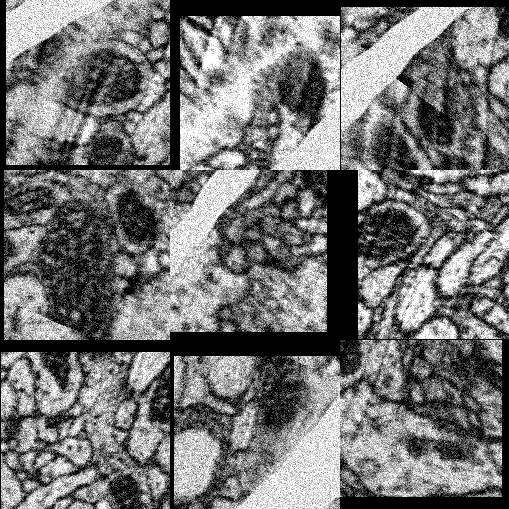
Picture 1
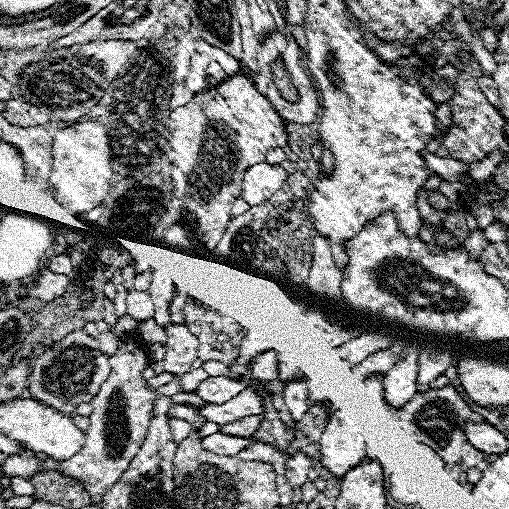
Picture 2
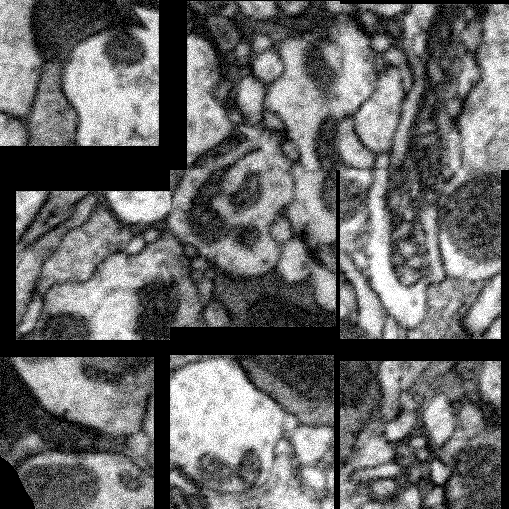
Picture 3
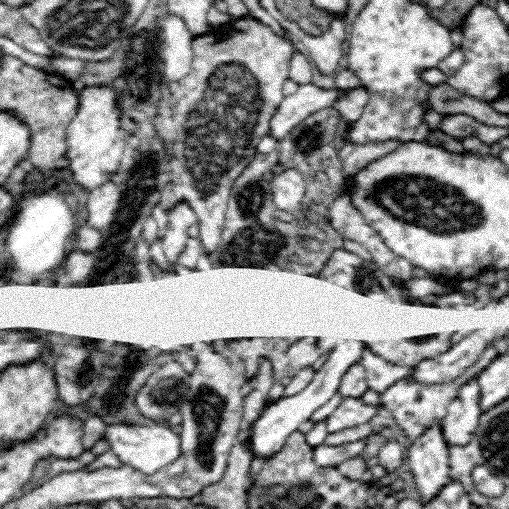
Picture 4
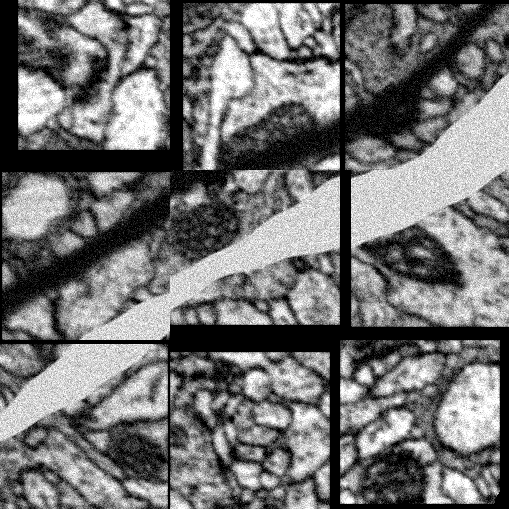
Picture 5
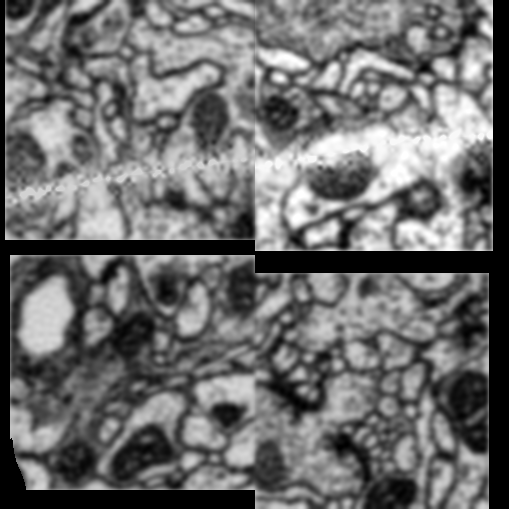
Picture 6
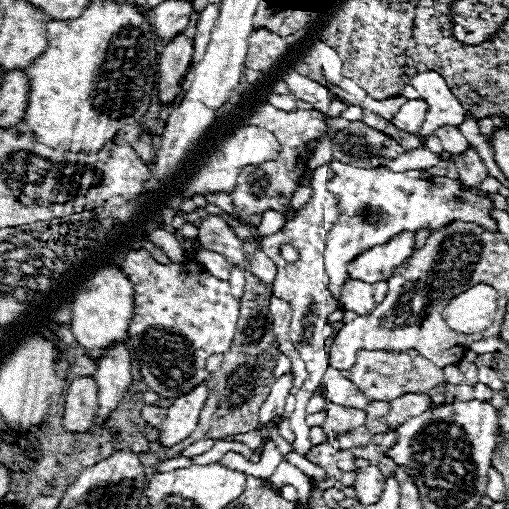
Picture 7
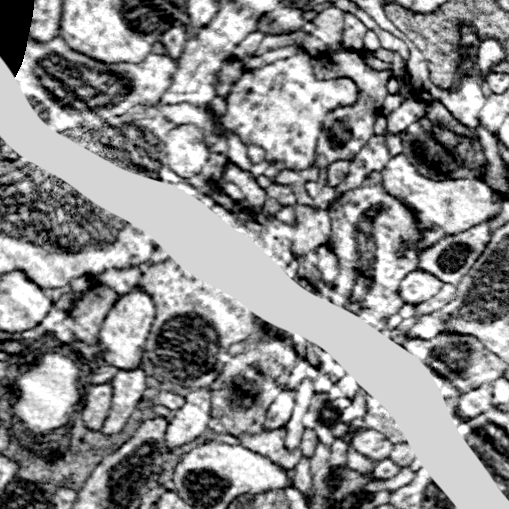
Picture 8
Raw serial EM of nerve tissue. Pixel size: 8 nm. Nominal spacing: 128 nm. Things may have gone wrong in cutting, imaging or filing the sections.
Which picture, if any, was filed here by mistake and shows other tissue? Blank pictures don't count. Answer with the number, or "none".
3

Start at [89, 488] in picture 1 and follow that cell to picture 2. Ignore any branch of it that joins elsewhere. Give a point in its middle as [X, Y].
[245, 427]

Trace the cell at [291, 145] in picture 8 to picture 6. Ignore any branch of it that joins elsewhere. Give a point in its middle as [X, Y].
[169, 94]

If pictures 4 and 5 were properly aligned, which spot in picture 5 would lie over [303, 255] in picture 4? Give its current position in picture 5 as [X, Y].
[281, 272]

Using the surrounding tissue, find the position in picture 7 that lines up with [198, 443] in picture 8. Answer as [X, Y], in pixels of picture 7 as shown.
[183, 461]

